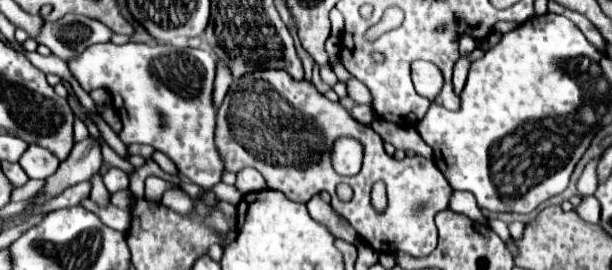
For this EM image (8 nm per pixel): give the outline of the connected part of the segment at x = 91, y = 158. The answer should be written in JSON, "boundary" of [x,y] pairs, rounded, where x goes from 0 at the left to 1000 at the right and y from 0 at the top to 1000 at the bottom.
{"boundary":[[[141,515],[121,537],[114,581],[98,604],[92,648],[82,648],[72,693],[72,722],[88,722],[92,707],[101,707],[105,693],[144,670],[157,633],[163,633],[167,611],[167,567],[163,537],[154,515]]]}

